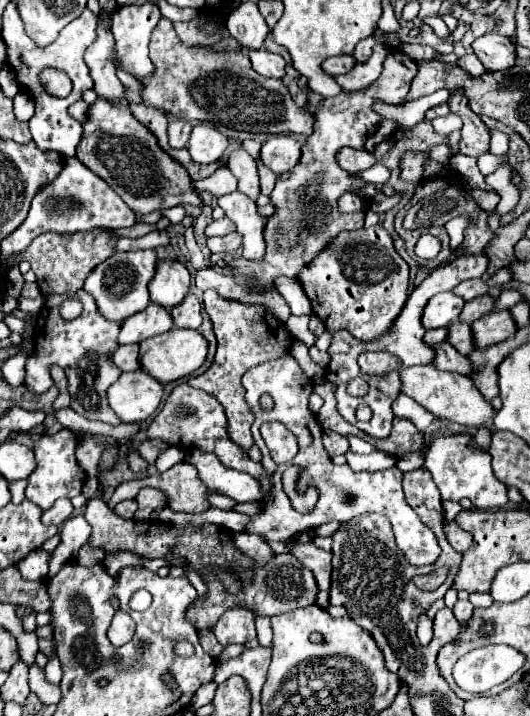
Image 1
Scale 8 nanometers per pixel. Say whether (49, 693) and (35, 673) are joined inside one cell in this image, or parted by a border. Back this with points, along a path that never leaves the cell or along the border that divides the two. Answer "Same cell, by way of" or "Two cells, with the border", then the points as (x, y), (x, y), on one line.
Same cell, by way of (39, 684)

